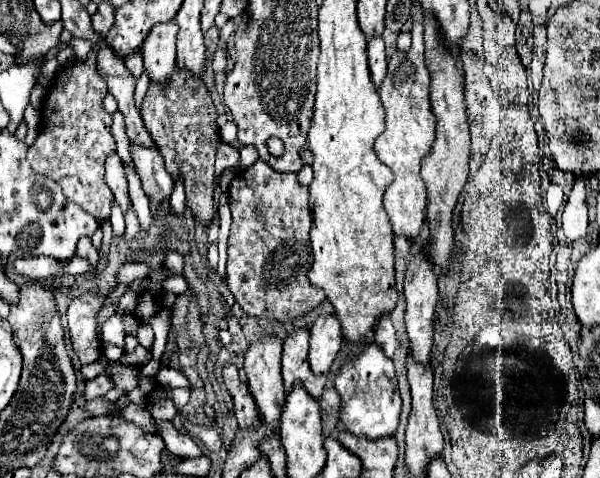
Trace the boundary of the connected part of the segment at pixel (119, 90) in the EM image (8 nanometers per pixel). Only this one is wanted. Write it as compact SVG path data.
M102 47L98 51L98 75L106 79L108 93L112 93L118 101L118 109L122 111L126 119L126 133L130 141L136 141L140 145L150 145L152 137L146 131L140 111L134 103L134 89L136 89L136 79L134 75L126 69L124 61L110 51L110 47Z

